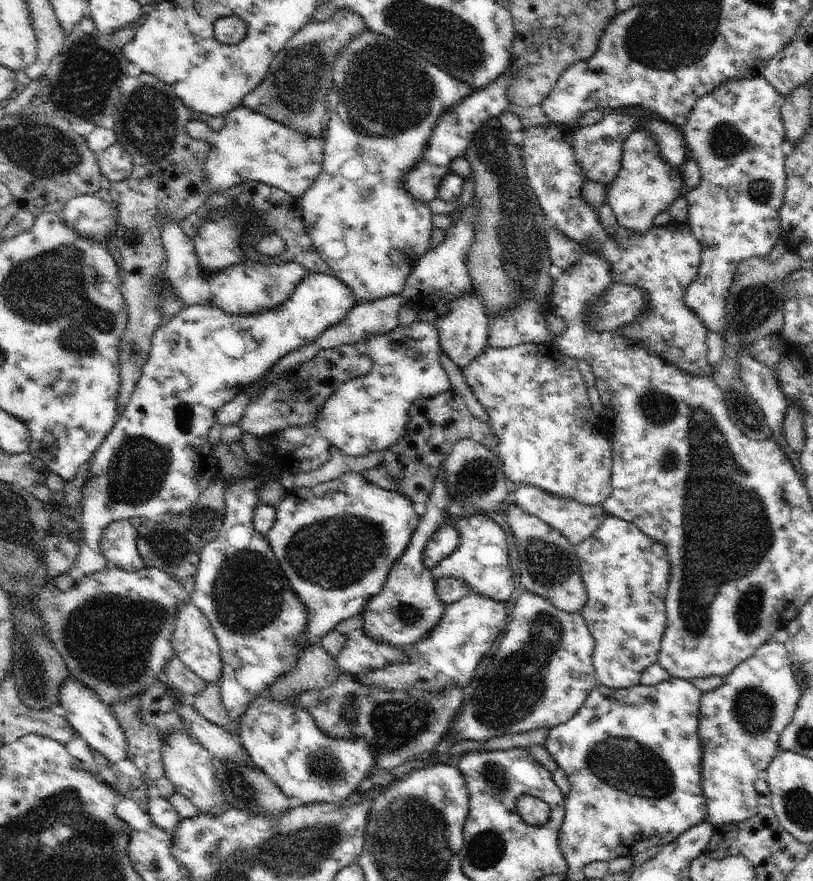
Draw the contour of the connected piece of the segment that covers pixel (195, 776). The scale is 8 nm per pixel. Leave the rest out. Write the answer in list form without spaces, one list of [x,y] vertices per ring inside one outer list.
[[[173,731],[161,746],[164,775],[196,809],[208,817],[218,817],[225,812],[228,802],[217,782],[217,770],[212,764],[212,756],[190,733]]]

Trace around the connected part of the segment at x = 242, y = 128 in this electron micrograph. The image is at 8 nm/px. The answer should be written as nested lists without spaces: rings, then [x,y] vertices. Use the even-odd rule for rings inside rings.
[[[240,106],[225,116],[225,124],[220,131],[208,136],[209,154],[202,170],[205,186],[212,194],[255,181],[302,198],[321,172],[325,128],[320,137],[308,137]]]

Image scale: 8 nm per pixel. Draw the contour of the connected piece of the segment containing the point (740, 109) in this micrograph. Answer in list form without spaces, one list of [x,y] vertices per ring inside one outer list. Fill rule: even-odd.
[[[762,76],[729,81],[701,97],[682,128],[688,158],[700,165],[702,174],[700,186],[684,192],[688,200],[687,224],[700,242],[702,255],[697,278],[686,288],[683,302],[686,312],[696,314],[708,331],[721,336],[727,326],[727,299],[738,266],[751,257],[767,258],[781,236],[779,213],[784,203],[787,180],[787,145],[781,118],[784,100],[784,96],[777,94],[774,86]]]

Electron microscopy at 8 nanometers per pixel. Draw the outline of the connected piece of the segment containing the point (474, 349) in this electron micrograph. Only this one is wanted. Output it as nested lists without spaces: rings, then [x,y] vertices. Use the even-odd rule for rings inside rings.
[[[475,294],[463,295],[449,303],[450,308],[446,316],[438,316],[435,321],[440,334],[443,354],[452,359],[461,370],[472,365],[489,346],[490,316],[483,308],[483,301]]]

